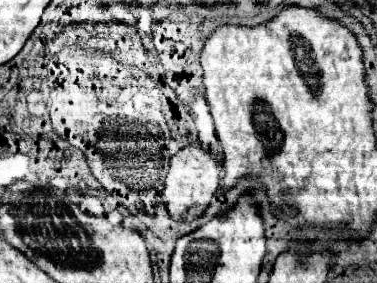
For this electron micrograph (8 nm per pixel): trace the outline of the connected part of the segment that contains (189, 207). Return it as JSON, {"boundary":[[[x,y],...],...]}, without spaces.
{"boundary":[[[198,142],[186,146],[178,154],[174,154],[170,158],[170,170],[164,180],[164,190],[162,190],[162,200],[166,204],[168,214],[174,220],[184,220],[184,222],[190,222],[190,220],[202,216],[204,210],[210,206],[212,196],[216,194],[216,188],[220,182],[220,178],[218,178],[220,170],[222,170],[222,166],[214,160],[212,152],[204,152],[198,146]]]}

